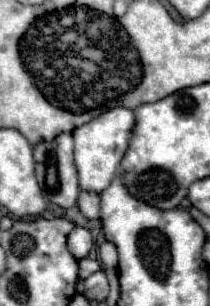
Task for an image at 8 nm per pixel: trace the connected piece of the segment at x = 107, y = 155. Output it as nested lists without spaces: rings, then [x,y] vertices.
[[[113,108],[101,116],[97,116],[95,120],[79,126],[77,130],[73,130],[75,166],[77,166],[81,190],[101,194],[111,184],[111,180],[115,178],[115,174],[119,170],[119,162],[129,146],[133,122],[135,122],[135,114],[129,108]]]

